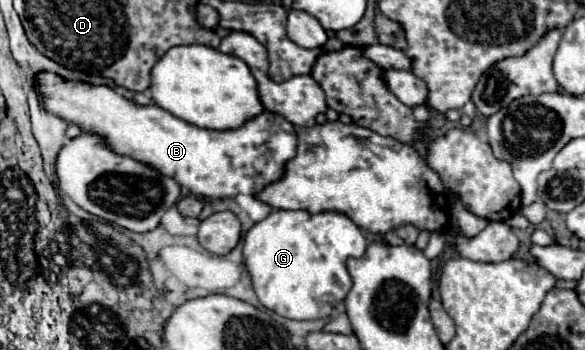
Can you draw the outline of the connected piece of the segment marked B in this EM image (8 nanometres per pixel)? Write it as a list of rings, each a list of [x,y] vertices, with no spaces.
[[[40,73],[38,75],[38,87],[40,87],[40,93],[44,97],[44,107],[50,113],[54,113],[54,115],[58,115],[70,123],[76,123],[86,133],[102,135],[106,139],[106,143],[116,153],[134,157],[134,159],[150,165],[152,169],[160,171],[162,175],[176,179],[182,187],[190,189],[194,195],[200,195],[200,197],[224,199],[224,197],[234,197],[238,193],[254,195],[260,189],[264,189],[268,183],[276,181],[282,175],[286,161],[296,155],[294,125],[288,123],[284,117],[270,113],[270,111],[264,111],[262,115],[246,121],[240,129],[210,131],[210,129],[200,129],[192,123],[186,123],[186,121],[174,117],[172,113],[168,113],[156,105],[142,107],[134,101],[126,101],[124,97],[116,95],[114,89],[108,89],[104,85],[92,87],[86,83],[70,83],[70,81],[64,81],[52,73]]]

